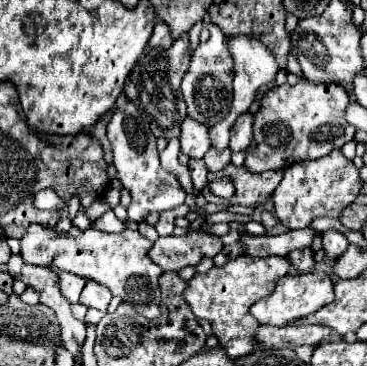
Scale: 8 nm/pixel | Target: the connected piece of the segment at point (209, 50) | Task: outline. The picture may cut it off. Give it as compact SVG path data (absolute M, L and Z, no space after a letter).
M209 22L209 32L211 38L205 44L199 44L197 50L191 54L191 64L187 74L183 76L181 82L181 94L187 104L187 116L197 120L203 126L213 126L221 122L229 110L231 110L231 100L233 100L233 56L227 48L227 38L225 34Z

